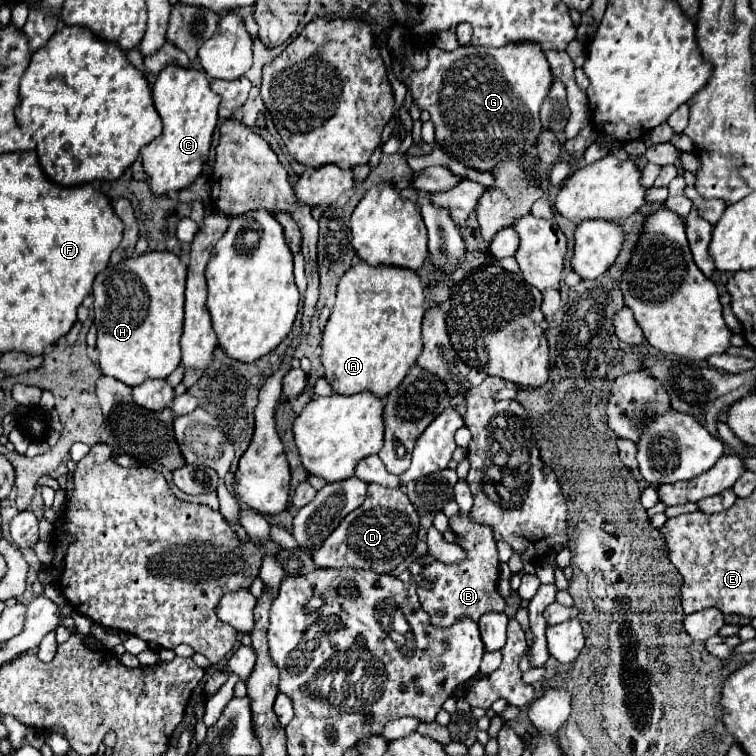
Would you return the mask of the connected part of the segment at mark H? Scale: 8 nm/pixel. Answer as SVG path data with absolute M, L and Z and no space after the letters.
M147 252L129 258L117 266L107 266L93 284L95 296L95 326L99 366L105 376L111 376L127 386L137 386L147 378L167 378L181 362L179 338L183 332L183 302L185 302L185 272L187 266L173 252Z

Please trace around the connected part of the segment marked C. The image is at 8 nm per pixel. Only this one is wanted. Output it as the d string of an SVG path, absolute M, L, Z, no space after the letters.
M167 66L159 72L153 86L153 104L163 120L163 132L141 150L141 160L151 192L155 196L167 196L169 192L189 188L201 174L217 126L219 96L209 88L203 70Z

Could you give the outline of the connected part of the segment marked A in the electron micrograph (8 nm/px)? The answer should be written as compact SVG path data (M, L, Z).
M359 262L347 270L337 286L337 300L331 316L325 324L321 338L321 364L325 368L325 378L335 394L359 394L371 392L377 398L385 398L403 378L407 370L417 362L423 340L421 340L421 318L425 310L425 290L419 276L413 270L399 270L395 266L367 266Z

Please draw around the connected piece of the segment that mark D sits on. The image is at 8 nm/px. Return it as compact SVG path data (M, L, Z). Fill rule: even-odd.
M369 484L365 502L341 520L341 524L329 534L327 542L313 554L313 562L319 568L363 568L379 574L395 570L417 544L419 516L403 490L387 490L383 486Z

